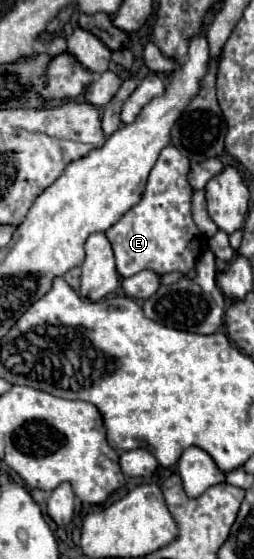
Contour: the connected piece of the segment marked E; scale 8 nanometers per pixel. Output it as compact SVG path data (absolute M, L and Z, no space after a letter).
M168 144L150 170L140 202L104 232L114 248L116 270L122 278L134 276L144 268L160 274L178 270L184 276L194 276L194 264L202 254L206 236L196 228L190 216L192 188L186 180L188 164L188 158L182 156L176 146Z

